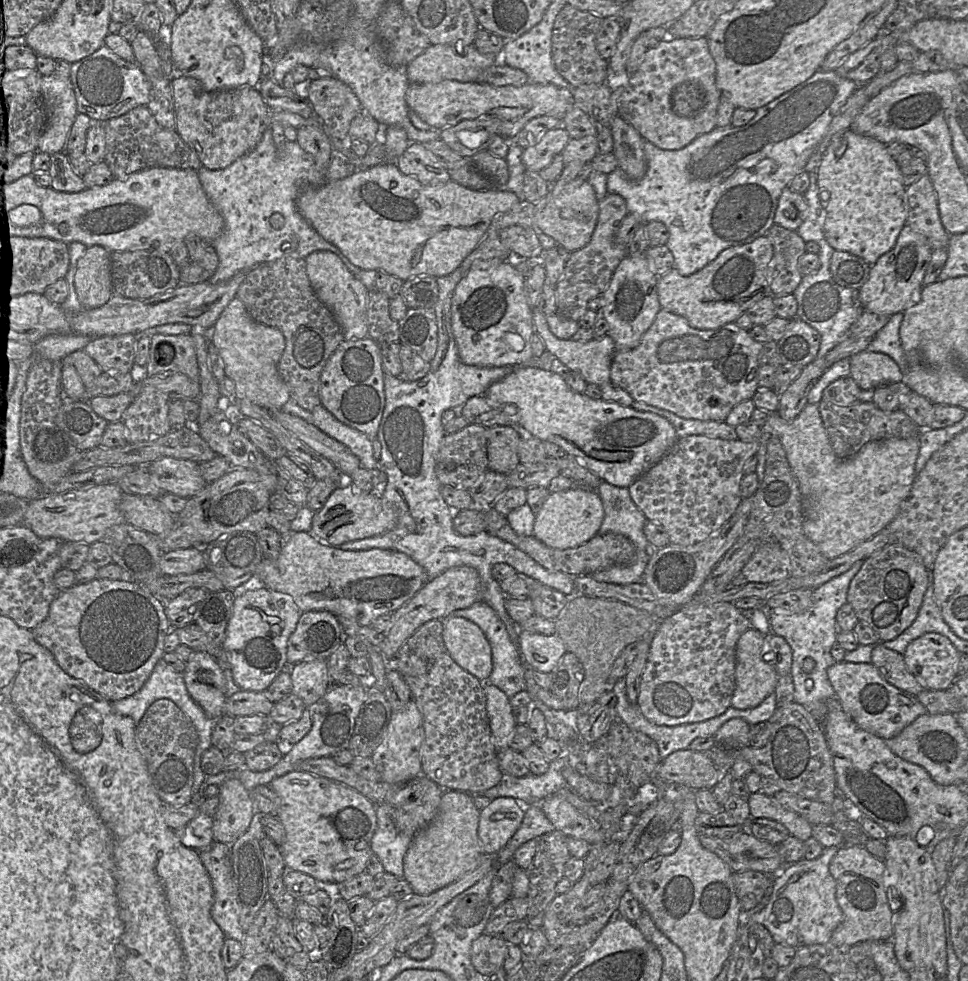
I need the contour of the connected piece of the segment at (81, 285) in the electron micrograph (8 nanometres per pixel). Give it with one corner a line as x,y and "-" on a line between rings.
103,246
88,247
78,260
75,288
85,308
106,304
114,294
111,275
111,251

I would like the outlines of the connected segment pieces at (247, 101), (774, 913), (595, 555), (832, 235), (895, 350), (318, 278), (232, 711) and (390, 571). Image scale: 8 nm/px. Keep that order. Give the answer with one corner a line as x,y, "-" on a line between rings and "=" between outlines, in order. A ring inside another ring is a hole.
177,71
175,76
172,77
171,85
175,112
175,130
181,139
196,152
202,166
210,170
224,169
254,149
260,142
265,130
271,127
274,121
297,129
302,127
307,121
307,118
300,114
271,109
257,87
241,86
208,92
202,88
197,79
179,75
=
837,846
824,848
821,855
814,860
802,859
796,863
785,865
773,876
769,895
765,899
765,905
756,912
746,914
747,925
749,921
763,925
770,932
776,944
799,948
829,943
834,930
843,921
843,912
836,900
836,882
829,871
829,863
839,848
=
493,508
484,509
486,517
486,532
514,545
526,553
538,564
550,571
560,571
572,576
593,575
594,573
613,565
625,565
631,563
636,555
634,544
621,534
599,533
586,543
576,548
556,549
551,548
531,536
520,536
509,525
506,516
501,515
=
851,129
838,134
822,156
818,170
818,188
822,228
831,247
856,255
872,266
895,246
901,230
907,223
907,187
903,184
900,167
888,153
887,145
=
902,312
892,315
888,323
875,335
865,350
887,354
897,363
900,371
905,375
909,365
899,335
902,320
=
316,251
305,258
306,273
317,298
332,312
345,340
362,340
368,337
369,290
344,265
341,259
329,251
=
240,690
227,698
225,713
234,717
253,714
268,716
273,705
266,691
=
290,532
283,536
276,560
264,559
256,575
266,588
289,594
301,612
325,610
335,615
352,618
359,625
371,627
375,619
386,612
394,612
411,599
428,581
423,567
405,553
373,548
368,550
343,550
317,539
310,532

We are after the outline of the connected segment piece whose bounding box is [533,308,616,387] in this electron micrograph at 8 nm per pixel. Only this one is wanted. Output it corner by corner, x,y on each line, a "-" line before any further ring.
533,308
533,322
536,333
543,340
546,350
556,359
566,365
571,371
579,374
588,384
603,386
611,382
611,364
616,352
616,344
610,335
596,338
590,342
562,340
557,338
549,329
547,317
538,309

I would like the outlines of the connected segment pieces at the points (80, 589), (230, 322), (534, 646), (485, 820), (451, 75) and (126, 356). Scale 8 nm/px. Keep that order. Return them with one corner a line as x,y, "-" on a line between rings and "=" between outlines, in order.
95,578
61,590
50,605
46,619
32,631
35,640
47,648
60,667
70,676
82,680
110,702
139,691
162,659
165,638
172,629
166,615
166,602
153,595
143,584
132,580
=
235,297
213,326
211,343
223,360
225,376
234,381
238,397
246,398
269,411
282,409
290,394
278,371
285,338
277,328
254,321
244,303
=
521,630
518,648
527,667
551,673
567,652
563,640
553,635
543,635
=
498,797
480,811
478,838
483,854
498,853
520,827
525,806
512,797
=
474,44
465,47
463,54
458,54
449,45
431,45
407,65
407,77
412,84
435,84
444,80
477,82
479,73
497,64
499,61
500,56
481,54
=
133,334
96,337
83,350
99,365
102,372
118,370
129,373
135,364
137,338

